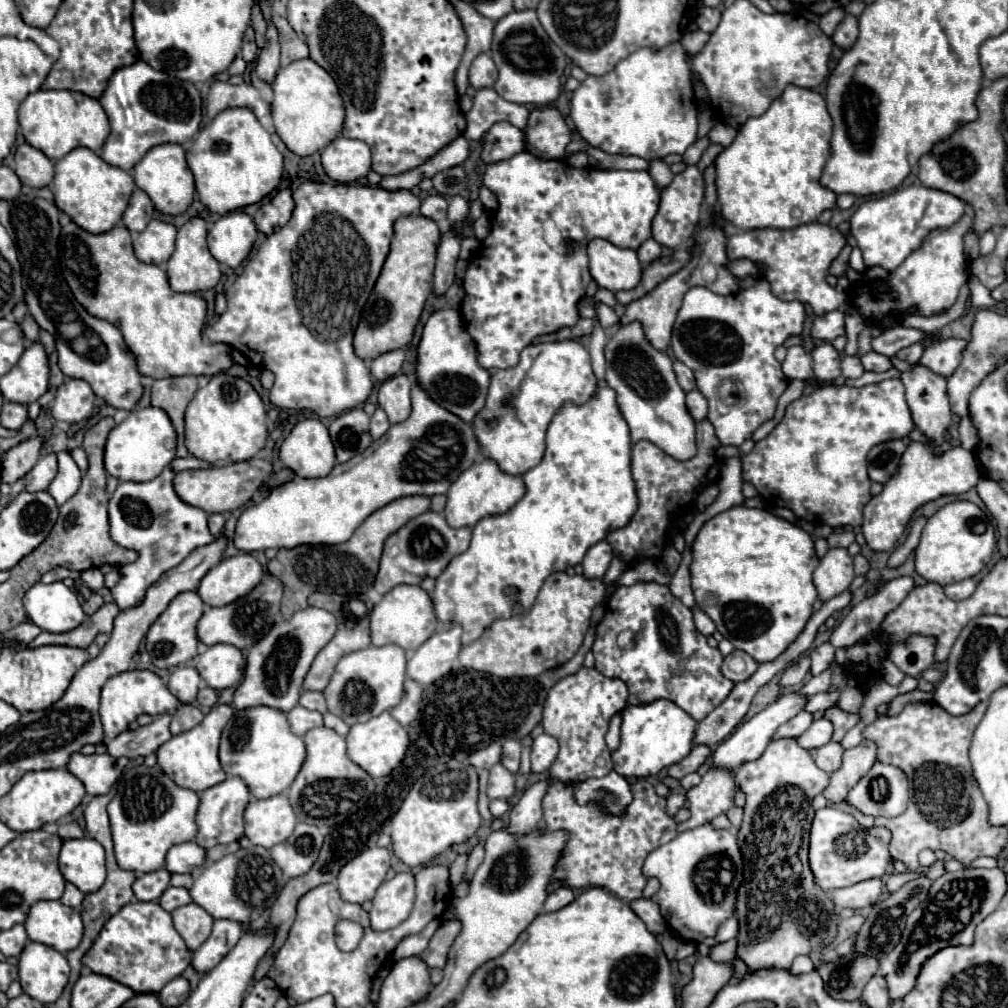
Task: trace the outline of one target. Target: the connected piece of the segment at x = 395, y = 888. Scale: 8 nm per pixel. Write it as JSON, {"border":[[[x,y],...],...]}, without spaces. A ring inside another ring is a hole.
{"border":[[[397,873],[393,879],[383,881],[373,897],[371,927],[375,931],[387,931],[395,925],[403,923],[415,901],[415,875],[413,873]]]}

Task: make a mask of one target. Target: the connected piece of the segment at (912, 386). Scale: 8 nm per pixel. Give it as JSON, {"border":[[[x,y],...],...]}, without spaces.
{"border":[[[917,363],[909,371],[903,371],[899,379],[905,385],[905,397],[907,397],[907,405],[909,405],[911,413],[913,413],[915,427],[921,429],[929,437],[929,445],[941,443],[943,433],[951,423],[951,409],[949,409],[949,399],[947,399],[947,381],[945,381],[945,377],[941,377],[941,375],[933,373],[931,369],[923,367],[921,363]]]}

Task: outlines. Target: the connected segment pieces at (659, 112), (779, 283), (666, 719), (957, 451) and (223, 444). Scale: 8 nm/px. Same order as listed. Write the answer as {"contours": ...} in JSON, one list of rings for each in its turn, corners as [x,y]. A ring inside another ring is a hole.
{"contours":[[[[669,43],[663,49],[637,49],[627,59],[619,61],[613,71],[595,77],[589,75],[575,91],[571,99],[569,117],[575,123],[577,133],[593,147],[605,153],[637,155],[647,161],[661,159],[665,155],[683,155],[689,145],[697,141],[697,103],[691,85],[691,65],[681,43]]],[[[807,223],[795,229],[755,229],[743,231],[729,237],[729,259],[749,259],[765,267],[763,277],[769,281],[775,297],[783,301],[809,303],[815,315],[825,315],[829,311],[847,311],[849,297],[837,293],[827,285],[827,275],[833,259],[847,245],[845,235],[823,223]]],[[[655,699],[651,703],[631,705],[623,711],[621,743],[611,753],[613,767],[627,779],[657,775],[663,767],[679,763],[691,753],[695,729],[697,721],[669,699]]],[[[911,443],[901,457],[899,469],[883,485],[883,491],[865,505],[863,535],[867,545],[873,551],[889,551],[903,535],[915,509],[919,509],[929,501],[939,499],[941,495],[967,493],[977,485],[977,481],[979,481],[979,469],[971,451],[963,447],[951,447],[943,453],[935,453],[927,445]]],[[[219,373],[199,389],[185,413],[185,445],[191,455],[211,465],[227,465],[251,459],[265,447],[267,423],[265,405],[249,381]]]]}

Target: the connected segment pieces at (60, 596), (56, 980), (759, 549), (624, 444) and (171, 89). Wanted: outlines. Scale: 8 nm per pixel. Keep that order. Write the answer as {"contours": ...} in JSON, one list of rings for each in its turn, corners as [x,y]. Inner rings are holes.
{"contours":[[[[35,583],[23,597],[25,611],[33,623],[49,633],[65,633],[85,619],[77,595],[63,583]]],[[[29,943],[19,957],[19,981],[35,1001],[49,1005],[59,999],[67,981],[69,965],[63,953],[43,943]]],[[[739,505],[739,507],[733,507],[733,509],[727,509],[719,515],[715,515],[713,519],[709,519],[701,531],[697,533],[695,537],[695,543],[693,543],[693,563],[691,563],[691,581],[693,581],[693,595],[695,595],[695,601],[697,601],[697,607],[703,609],[711,619],[713,623],[717,625],[717,631],[733,641],[733,647],[735,649],[741,649],[745,653],[749,653],[755,661],[759,663],[765,663],[765,661],[773,661],[777,659],[795,639],[797,635],[803,631],[805,623],[809,621],[809,617],[813,615],[813,603],[817,601],[817,589],[813,585],[813,571],[815,567],[819,565],[819,557],[815,555],[815,547],[813,547],[813,539],[807,531],[803,531],[801,527],[765,511],[765,509],[751,509],[751,507],[745,507],[745,505]]],[[[601,387],[583,405],[573,401],[563,403],[547,429],[547,451],[543,461],[525,471],[523,479],[527,485],[523,499],[519,499],[507,513],[481,519],[473,527],[473,539],[467,553],[455,557],[455,561],[451,561],[451,565],[447,565],[437,577],[433,591],[437,619],[445,629],[461,625],[463,645],[475,641],[495,617],[511,617],[513,599],[519,599],[525,609],[531,609],[543,581],[551,573],[581,563],[589,547],[603,541],[609,531],[625,527],[637,511],[637,491],[631,475],[631,437],[627,421],[619,411],[615,391],[611,387]],[[505,587],[517,587],[517,597],[507,597]]],[[[145,61],[117,69],[99,101],[111,121],[111,135],[103,145],[101,159],[125,171],[131,171],[155,145],[183,143],[195,137],[201,125],[201,97],[195,85],[171,79]]]]}

